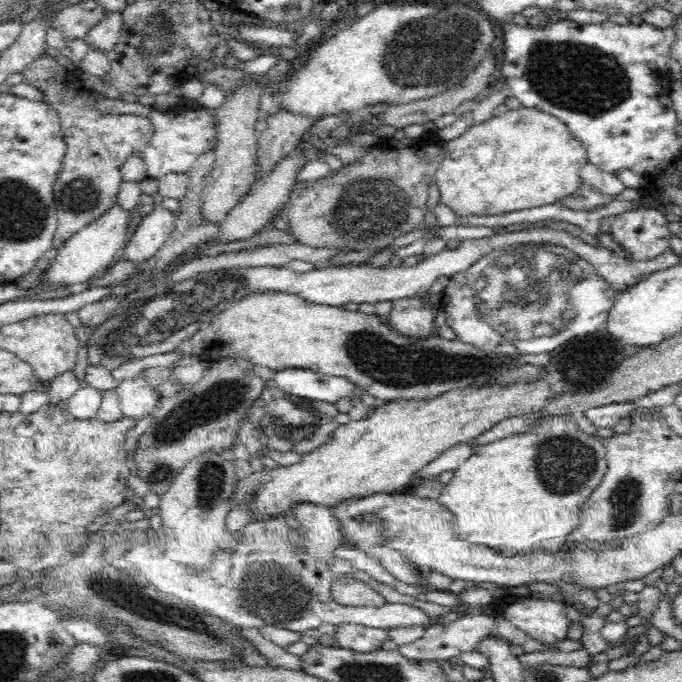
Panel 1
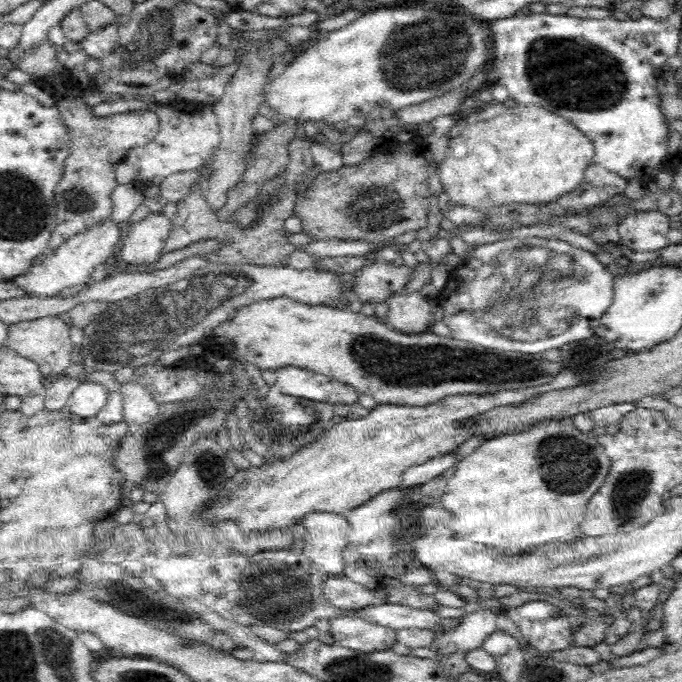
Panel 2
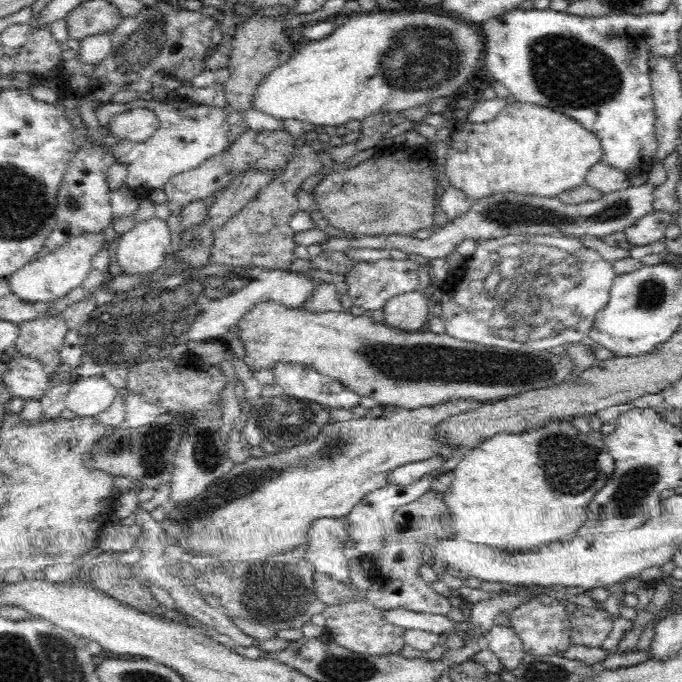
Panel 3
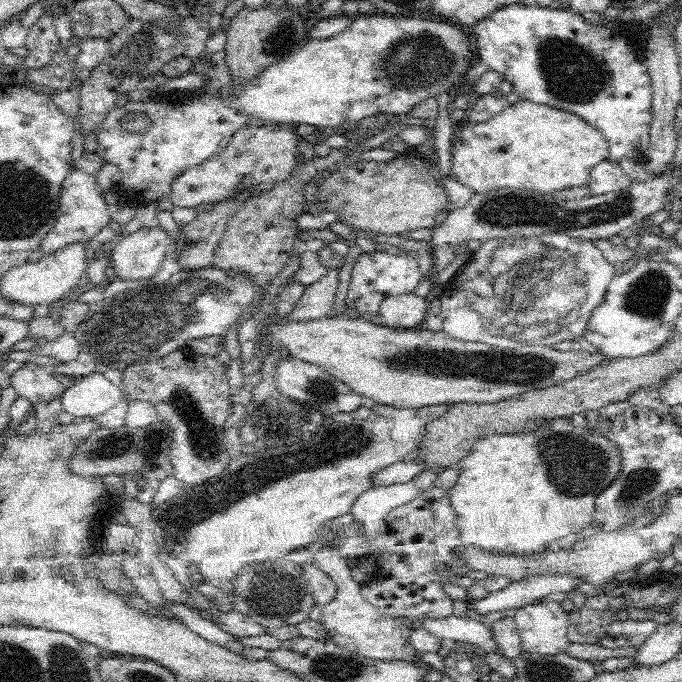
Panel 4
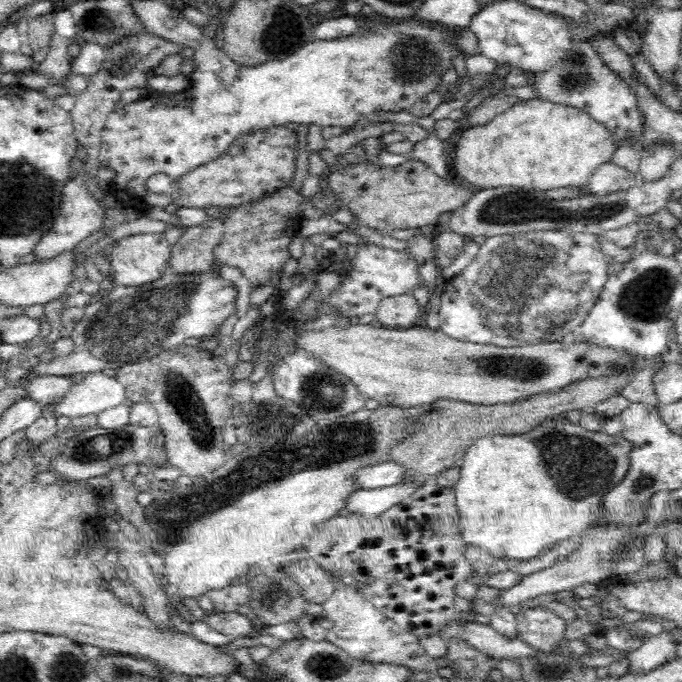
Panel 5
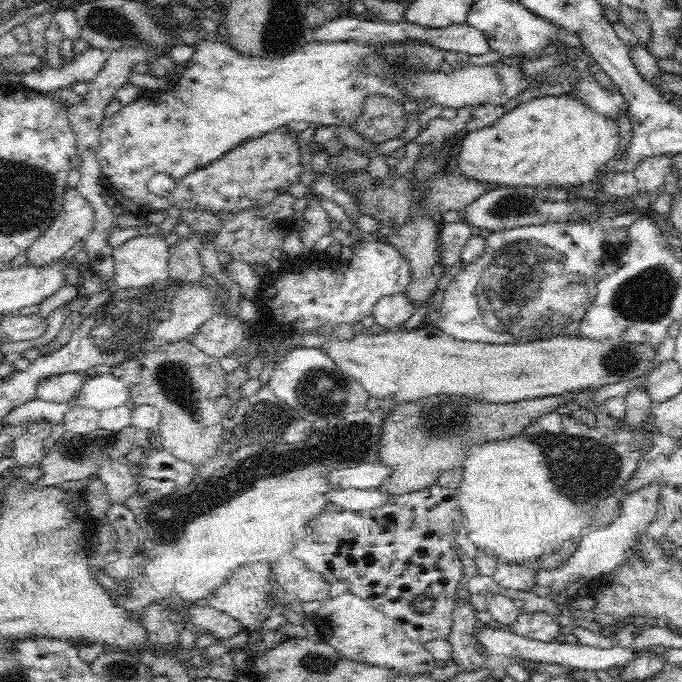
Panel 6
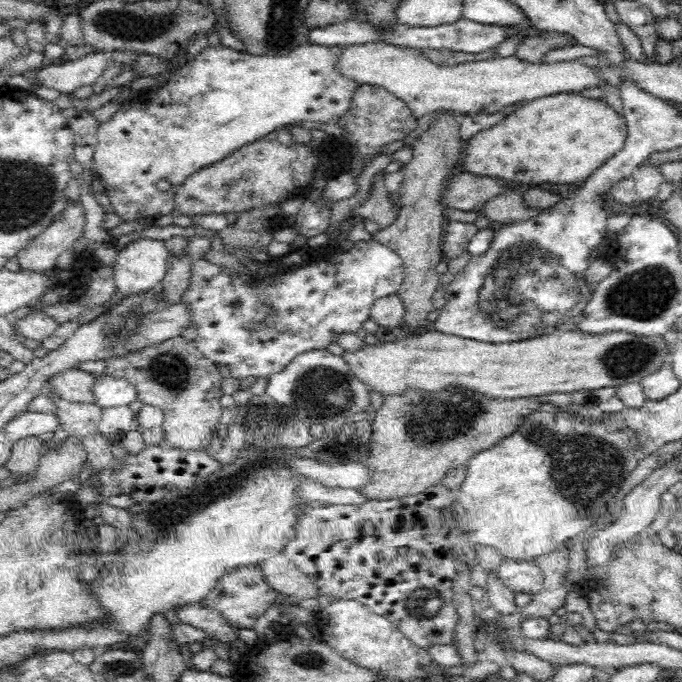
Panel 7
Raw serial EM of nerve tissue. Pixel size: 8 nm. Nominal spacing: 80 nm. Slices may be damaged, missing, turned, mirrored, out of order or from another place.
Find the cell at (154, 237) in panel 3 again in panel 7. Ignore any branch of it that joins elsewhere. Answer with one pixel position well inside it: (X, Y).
(139, 267)

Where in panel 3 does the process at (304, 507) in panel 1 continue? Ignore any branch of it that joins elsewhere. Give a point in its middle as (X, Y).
(327, 536)

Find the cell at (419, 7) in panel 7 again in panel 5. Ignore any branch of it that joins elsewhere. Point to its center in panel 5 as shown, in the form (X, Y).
(452, 4)

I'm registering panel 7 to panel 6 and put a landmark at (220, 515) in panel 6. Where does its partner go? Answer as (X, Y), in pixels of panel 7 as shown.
(220, 515)

